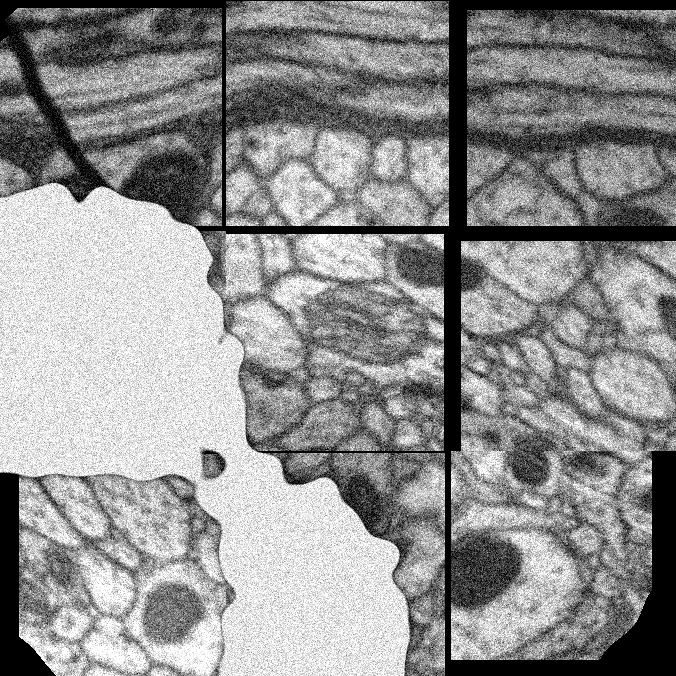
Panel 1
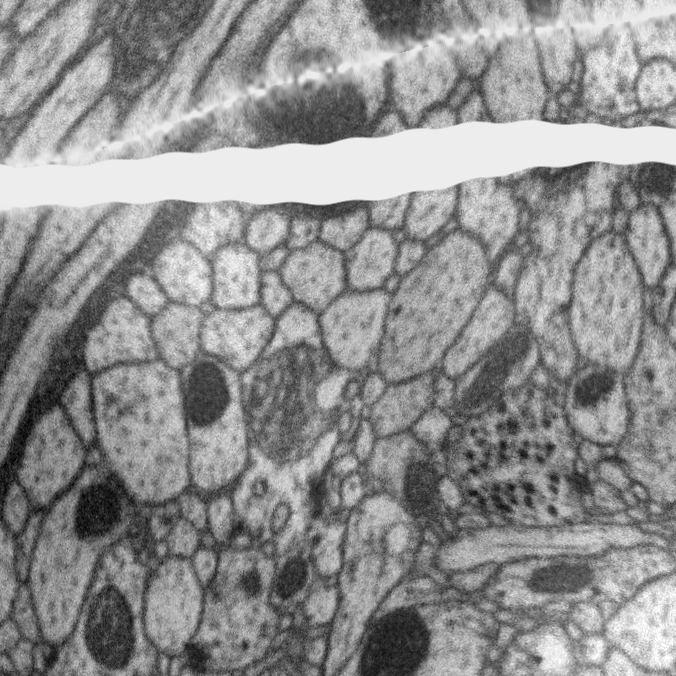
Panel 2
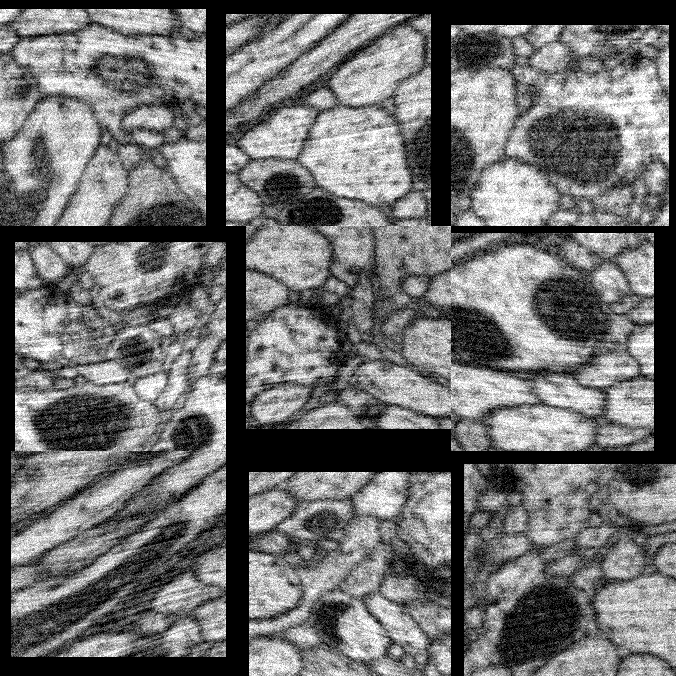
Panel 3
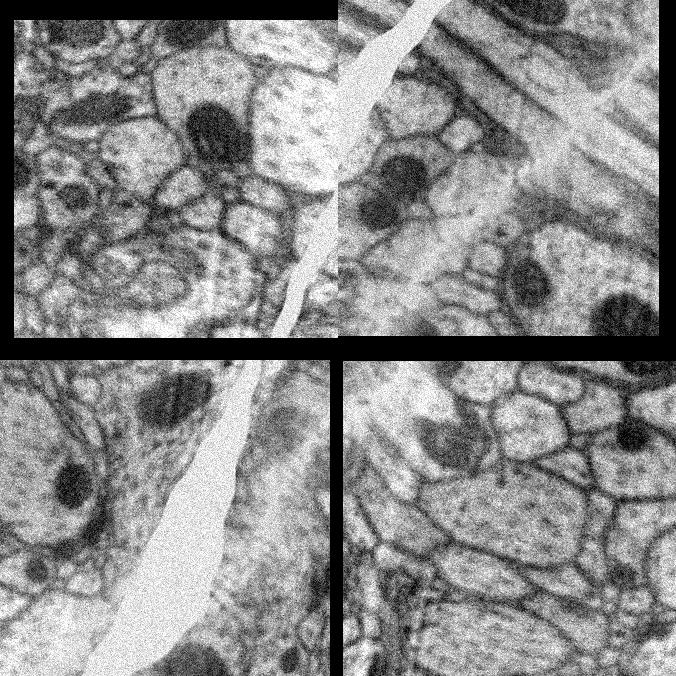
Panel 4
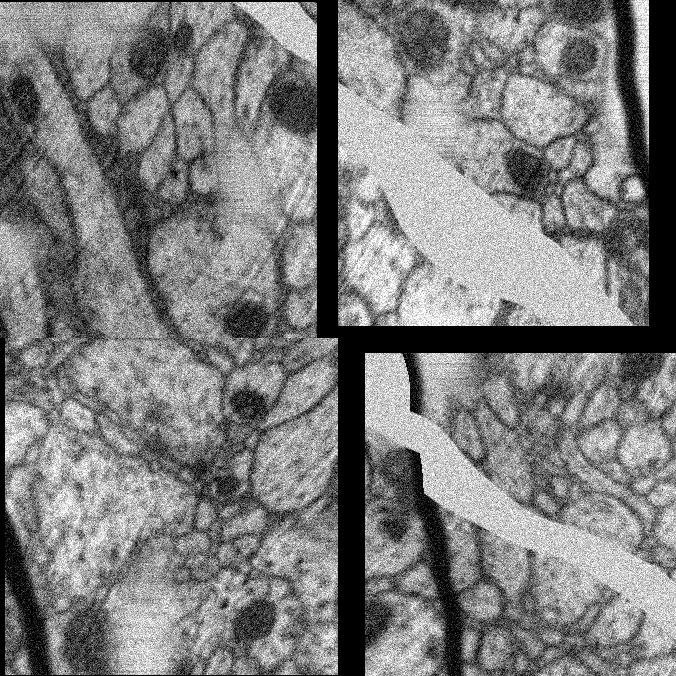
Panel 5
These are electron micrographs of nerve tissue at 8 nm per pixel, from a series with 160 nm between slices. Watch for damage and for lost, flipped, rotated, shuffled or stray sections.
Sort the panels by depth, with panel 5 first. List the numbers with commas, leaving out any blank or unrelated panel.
5, 4, 3, 2, 1

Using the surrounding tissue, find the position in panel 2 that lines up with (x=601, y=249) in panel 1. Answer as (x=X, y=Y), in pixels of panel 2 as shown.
(x=109, y=517)

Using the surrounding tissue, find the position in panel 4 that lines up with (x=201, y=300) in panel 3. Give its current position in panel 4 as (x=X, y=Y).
(x=30, y=276)

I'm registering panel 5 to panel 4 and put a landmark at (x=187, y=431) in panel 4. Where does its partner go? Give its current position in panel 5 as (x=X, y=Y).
(x=106, y=531)

